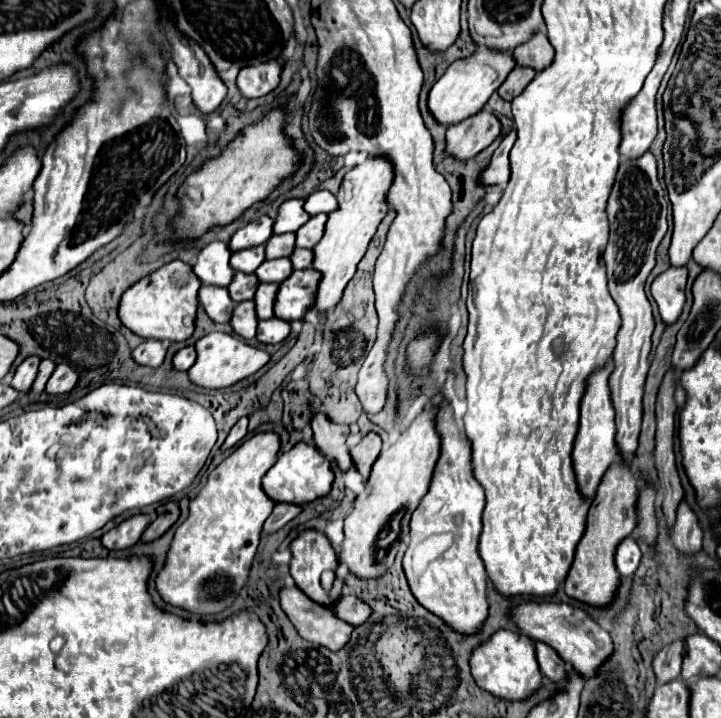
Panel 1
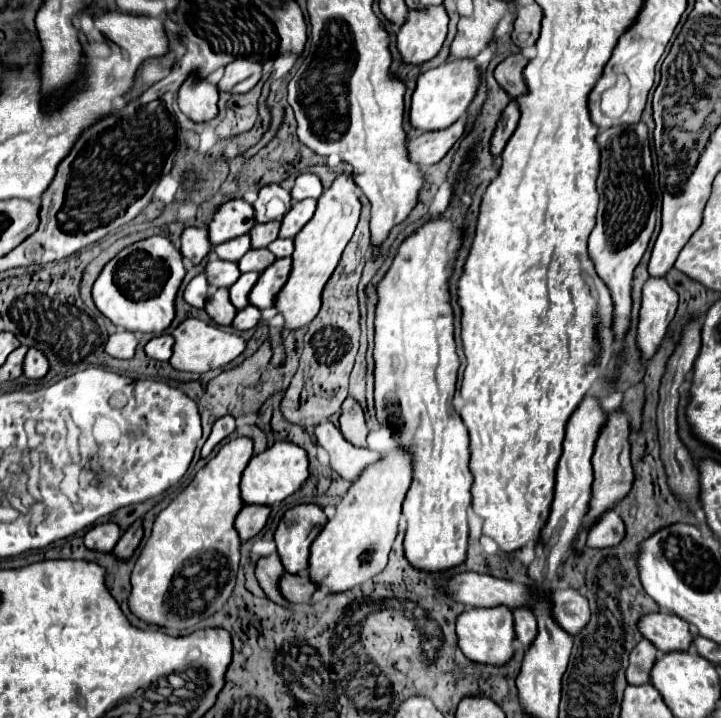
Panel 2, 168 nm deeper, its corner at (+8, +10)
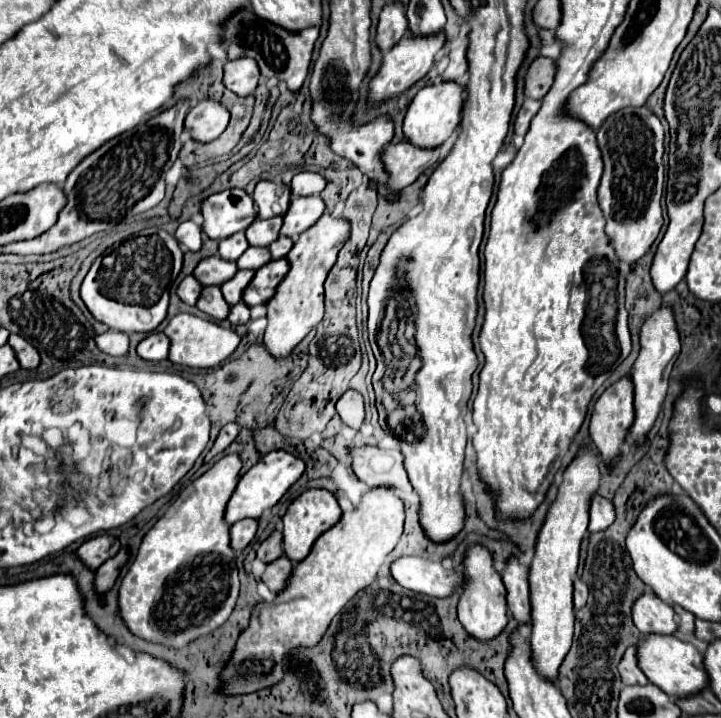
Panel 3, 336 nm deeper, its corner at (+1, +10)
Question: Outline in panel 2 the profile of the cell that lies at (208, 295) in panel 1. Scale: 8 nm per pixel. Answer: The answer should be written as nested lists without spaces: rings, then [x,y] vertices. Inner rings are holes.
[[[204,274],[194,276],[184,288],[184,300],[194,308],[204,308],[204,300],[208,298],[208,282]]]

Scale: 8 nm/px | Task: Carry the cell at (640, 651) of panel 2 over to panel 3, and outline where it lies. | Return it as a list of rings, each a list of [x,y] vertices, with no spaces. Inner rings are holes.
[[[637,646],[627,648],[627,652],[623,654],[623,660],[619,664],[619,672],[621,672],[621,680],[623,684],[647,684],[647,676],[643,674],[643,670],[639,668],[639,660],[637,660]]]

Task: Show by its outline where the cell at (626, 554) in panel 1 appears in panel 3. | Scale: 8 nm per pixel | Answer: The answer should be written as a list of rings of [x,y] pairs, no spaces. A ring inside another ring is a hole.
[[[595,496],[591,502],[591,522],[589,532],[603,532],[603,528],[609,528],[615,522],[615,506],[611,500],[605,500],[601,496]]]

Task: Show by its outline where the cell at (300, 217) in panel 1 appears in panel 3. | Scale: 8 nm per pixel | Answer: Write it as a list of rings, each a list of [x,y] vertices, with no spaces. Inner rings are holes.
[[[261,180],[253,192],[253,200],[259,210],[259,218],[273,218],[275,216],[275,212],[273,212],[275,202],[283,208],[283,214],[285,214],[289,208],[289,194],[291,194],[289,188],[283,184]]]

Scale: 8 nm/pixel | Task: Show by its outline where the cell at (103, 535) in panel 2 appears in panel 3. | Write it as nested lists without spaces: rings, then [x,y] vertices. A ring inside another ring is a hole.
[[[99,534],[99,536],[93,536],[89,540],[85,540],[79,548],[77,548],[77,554],[81,558],[81,562],[89,568],[99,568],[105,560],[109,560],[111,556],[115,556],[121,548],[121,542],[117,536],[111,536],[111,534]]]

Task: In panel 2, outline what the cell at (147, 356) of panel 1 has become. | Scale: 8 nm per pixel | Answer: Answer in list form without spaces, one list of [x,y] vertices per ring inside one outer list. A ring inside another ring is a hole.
[[[120,330],[108,336],[108,340],[104,342],[104,352],[110,354],[112,358],[132,358],[136,346],[138,346],[138,336]]]

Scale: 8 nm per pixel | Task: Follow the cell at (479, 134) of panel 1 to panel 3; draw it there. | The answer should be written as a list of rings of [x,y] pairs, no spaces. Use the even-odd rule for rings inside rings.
[[[403,140],[403,142],[399,142],[399,144],[389,144],[387,150],[383,152],[383,164],[385,164],[385,168],[387,168],[389,176],[391,176],[391,188],[403,190],[405,186],[413,184],[429,166],[437,164],[439,158],[441,158],[441,146],[425,150],[425,148],[413,146],[413,144],[407,142],[407,140]]]

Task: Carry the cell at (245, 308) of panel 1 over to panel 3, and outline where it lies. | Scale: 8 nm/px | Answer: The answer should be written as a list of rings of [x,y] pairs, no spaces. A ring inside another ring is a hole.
[[[207,286],[201,292],[201,298],[197,302],[197,308],[205,314],[209,314],[215,320],[225,320],[229,316],[231,306],[227,304],[227,300],[223,300],[221,288],[219,286]]]

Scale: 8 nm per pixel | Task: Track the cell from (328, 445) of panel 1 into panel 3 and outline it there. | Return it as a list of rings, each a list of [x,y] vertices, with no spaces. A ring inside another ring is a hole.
[[[373,446],[349,448],[355,476],[367,486],[391,486],[393,490],[407,494],[411,484],[403,468],[403,454],[399,450],[381,450]]]

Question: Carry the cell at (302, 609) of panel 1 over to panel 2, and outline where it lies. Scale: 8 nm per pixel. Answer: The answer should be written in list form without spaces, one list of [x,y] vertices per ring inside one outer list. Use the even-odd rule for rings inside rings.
[[[272,552],[270,556],[264,556],[256,562],[256,578],[258,578],[258,584],[260,588],[266,592],[266,596],[278,604],[286,604],[280,596],[280,592],[276,592],[276,578],[280,578],[280,572],[282,570],[282,564],[280,564],[280,558],[276,552]]]

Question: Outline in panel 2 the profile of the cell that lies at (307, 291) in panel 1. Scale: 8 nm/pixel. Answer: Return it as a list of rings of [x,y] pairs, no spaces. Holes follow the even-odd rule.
[[[278,258],[270,268],[266,268],[256,286],[252,288],[252,292],[248,294],[248,300],[252,306],[256,308],[270,308],[274,306],[274,298],[276,292],[280,292],[280,288],[284,286],[284,280],[288,280],[288,272],[290,272],[292,260],[290,258]]]

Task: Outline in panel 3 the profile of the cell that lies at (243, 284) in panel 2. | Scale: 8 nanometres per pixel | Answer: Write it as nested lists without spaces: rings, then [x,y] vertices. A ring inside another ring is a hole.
[[[239,270],[231,280],[227,280],[223,286],[221,286],[221,292],[225,296],[225,300],[229,304],[239,304],[241,302],[241,296],[243,296],[243,290],[247,288],[247,284],[253,280],[255,272],[253,270]]]

